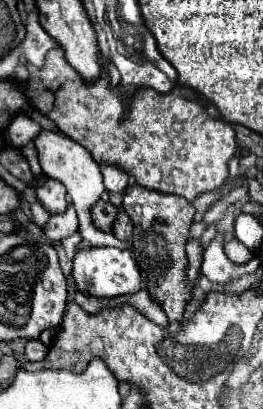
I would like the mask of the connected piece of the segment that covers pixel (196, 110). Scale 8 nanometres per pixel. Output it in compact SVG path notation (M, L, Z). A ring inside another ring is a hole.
M61 47L47 53L41 69L29 65L27 97L39 113L47 115L63 133L81 143L97 163L117 165L135 177L139 185L181 195L187 201L221 187L229 175L229 159L237 151L235 129L199 91L181 85L171 93L141 89L125 105L119 89L109 89L109 75L101 75L101 79L87 85L65 61ZM51 83L59 83L53 99Z

